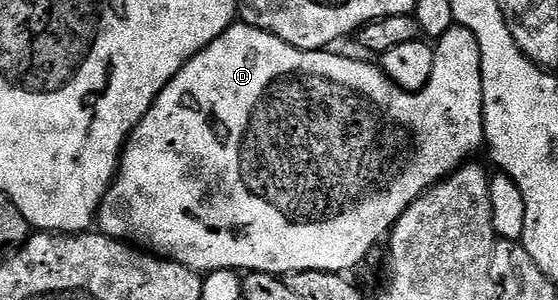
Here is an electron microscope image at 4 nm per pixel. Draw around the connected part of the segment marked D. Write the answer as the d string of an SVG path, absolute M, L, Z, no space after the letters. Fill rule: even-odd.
M233 24L222 36L215 38L202 52L198 52L181 68L174 80L162 88L150 112L136 125L124 143L116 181L106 192L98 215L99 233L121 239L151 252L169 258L191 270L228 270L233 266L239 272L257 270L263 274L287 276L303 270L325 270L344 274L352 270L376 245L391 235L396 221L428 190L443 178L463 166L476 153L481 153L484 141L484 101L482 100L482 56L478 40L472 30L453 26L434 46L434 68L428 83L421 90L404 90L396 85L379 65L359 62L331 54L331 49L299 50L281 38L267 34L253 26Z

